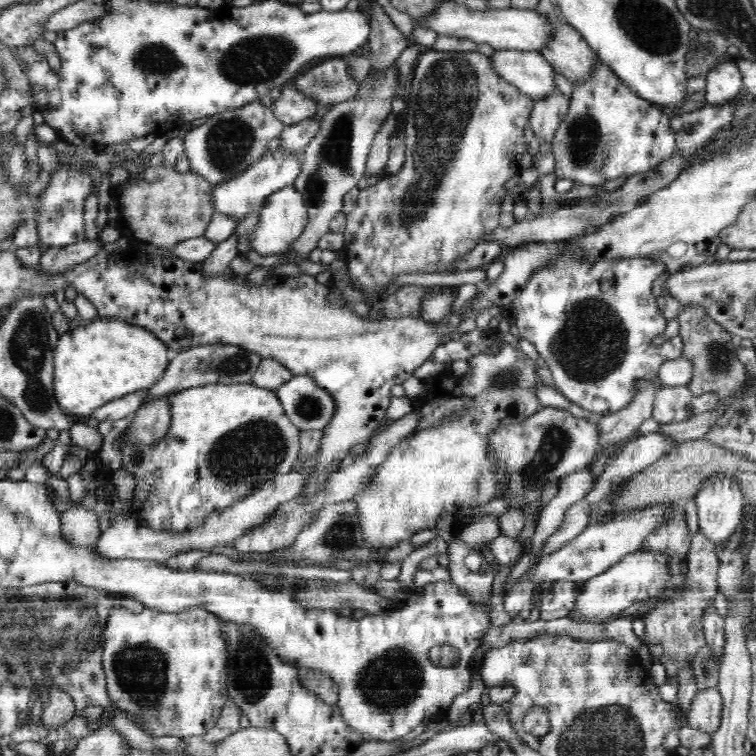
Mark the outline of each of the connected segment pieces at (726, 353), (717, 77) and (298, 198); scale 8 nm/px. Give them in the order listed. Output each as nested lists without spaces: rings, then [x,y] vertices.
[[[698,305],[682,306],[678,312],[679,335],[684,346],[682,357],[687,358],[693,366],[693,375],[687,387],[695,394],[713,392],[717,394],[719,400],[732,396],[743,388],[751,377],[744,364],[738,359],[739,343],[733,338],[731,332],[725,330],[721,324],[707,316],[706,310]]]
[[[730,57],[708,72],[705,91],[707,105],[728,105],[743,91],[743,77],[737,66],[737,59]]]
[[[293,185],[273,192],[261,208],[259,221],[250,236],[250,244],[258,255],[272,255],[284,253],[296,240],[308,222],[307,208],[302,194]]]

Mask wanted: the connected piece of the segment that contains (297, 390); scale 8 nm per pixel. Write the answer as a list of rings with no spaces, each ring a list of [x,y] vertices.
[[[292,375],[275,390],[284,414],[300,430],[323,430],[336,412],[334,397],[308,375]]]

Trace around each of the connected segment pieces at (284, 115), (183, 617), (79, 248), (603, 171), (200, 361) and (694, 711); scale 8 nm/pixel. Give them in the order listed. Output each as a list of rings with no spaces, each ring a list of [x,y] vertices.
[[[291,84],[284,86],[281,96],[270,106],[272,114],[285,125],[291,125],[315,114],[316,100],[299,92]]]
[[[122,607],[111,608],[102,652],[102,668],[111,705],[130,716],[142,730],[150,730],[154,737],[205,735],[208,729],[214,728],[229,699],[226,693],[227,640],[223,636],[222,624],[224,620],[204,607],[175,613],[148,607],[139,613]]]
[[[84,240],[66,245],[65,247],[50,247],[42,253],[39,260],[39,270],[47,276],[64,274],[74,265],[82,264],[96,256],[103,249],[102,241]]]
[[[597,56],[597,66],[588,81],[574,86],[573,96],[566,116],[558,124],[551,140],[551,153],[556,159],[556,180],[570,178],[578,184],[600,186],[608,180],[648,172],[664,160],[678,154],[671,117],[655,104],[639,98],[622,80],[610,71]]]
[[[223,342],[189,348],[178,354],[174,360],[170,360],[162,378],[148,390],[148,394],[144,396],[141,405],[146,404],[148,401],[159,399],[164,395],[176,394],[176,392],[193,386],[248,383],[257,371],[260,361],[260,355],[242,347],[224,344]]]
[[[716,686],[699,690],[690,704],[690,710],[686,714],[686,724],[702,732],[716,732],[721,724],[723,712],[723,700]]]

